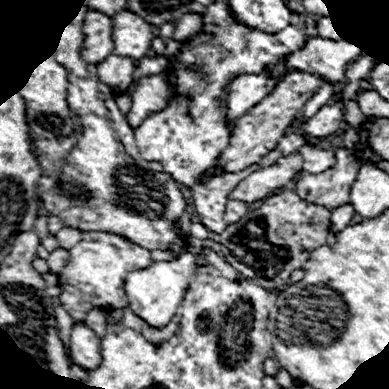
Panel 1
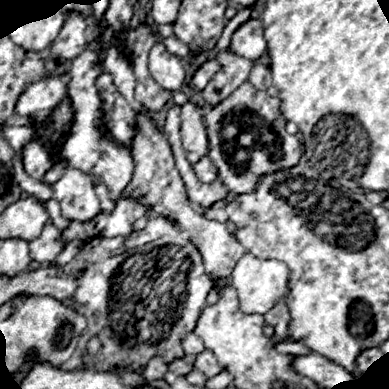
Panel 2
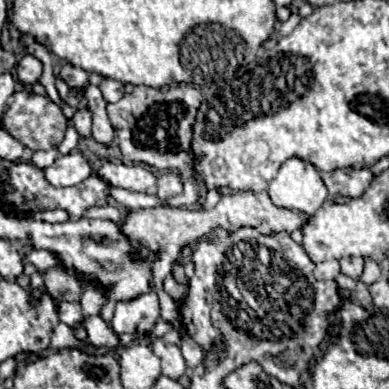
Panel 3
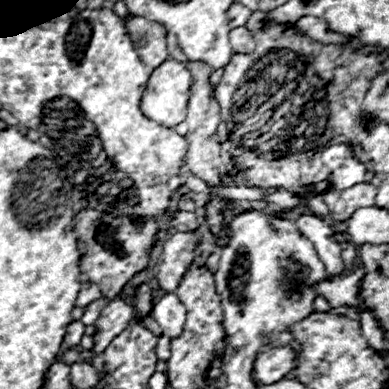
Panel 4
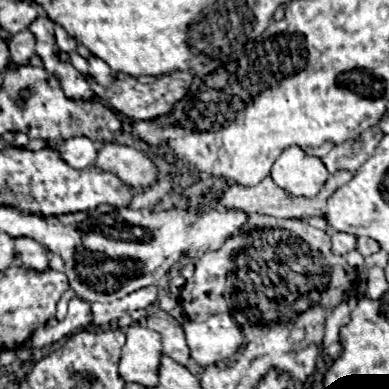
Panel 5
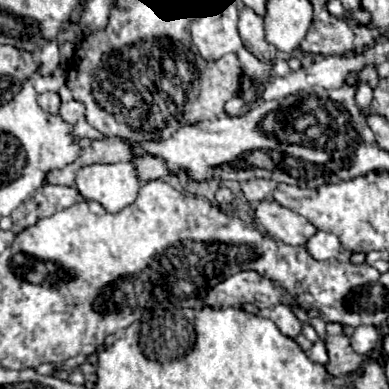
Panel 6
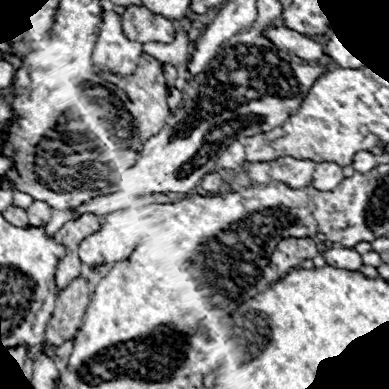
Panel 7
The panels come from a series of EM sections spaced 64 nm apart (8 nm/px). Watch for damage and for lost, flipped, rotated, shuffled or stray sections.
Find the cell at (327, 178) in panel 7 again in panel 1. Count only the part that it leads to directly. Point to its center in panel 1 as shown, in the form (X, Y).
(328, 119)

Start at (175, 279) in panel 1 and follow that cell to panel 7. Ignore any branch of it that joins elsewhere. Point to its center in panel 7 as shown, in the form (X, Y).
(114, 240)

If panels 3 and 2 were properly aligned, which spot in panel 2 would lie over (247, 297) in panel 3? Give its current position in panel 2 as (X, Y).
(134, 287)

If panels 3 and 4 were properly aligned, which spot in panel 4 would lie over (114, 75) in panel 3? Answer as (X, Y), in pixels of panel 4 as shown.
(72, 291)

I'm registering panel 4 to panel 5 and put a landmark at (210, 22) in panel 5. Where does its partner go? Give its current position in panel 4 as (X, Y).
(32, 203)

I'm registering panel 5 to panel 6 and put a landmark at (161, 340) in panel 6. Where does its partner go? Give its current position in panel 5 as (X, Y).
(230, 22)

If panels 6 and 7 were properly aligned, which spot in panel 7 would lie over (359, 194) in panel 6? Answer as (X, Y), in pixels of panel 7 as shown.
(323, 113)

